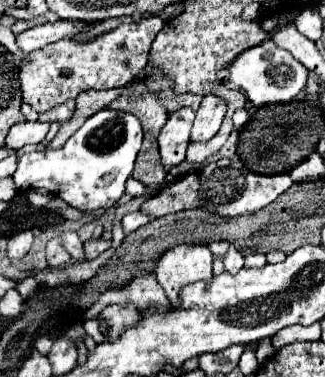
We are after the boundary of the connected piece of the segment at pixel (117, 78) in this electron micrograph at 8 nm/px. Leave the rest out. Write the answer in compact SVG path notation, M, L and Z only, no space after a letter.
M150 16L138 22L122 24L120 28L102 34L94 42L82 44L64 38L32 52L30 60L20 66L24 102L28 102L36 112L46 112L86 90L110 90L126 86L146 68L150 46L164 24L166 22L160 16Z

